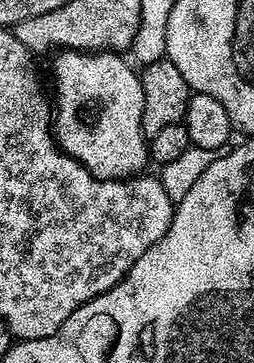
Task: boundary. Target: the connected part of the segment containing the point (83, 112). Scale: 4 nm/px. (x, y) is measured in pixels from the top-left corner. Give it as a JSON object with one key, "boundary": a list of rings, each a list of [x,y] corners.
{"boundary":[[[60,50],[54,56],[55,142],[60,151],[85,165],[95,179],[130,179],[149,163],[149,139],[141,125],[145,97],[141,93],[140,72],[123,58],[122,54],[113,51]]]}

